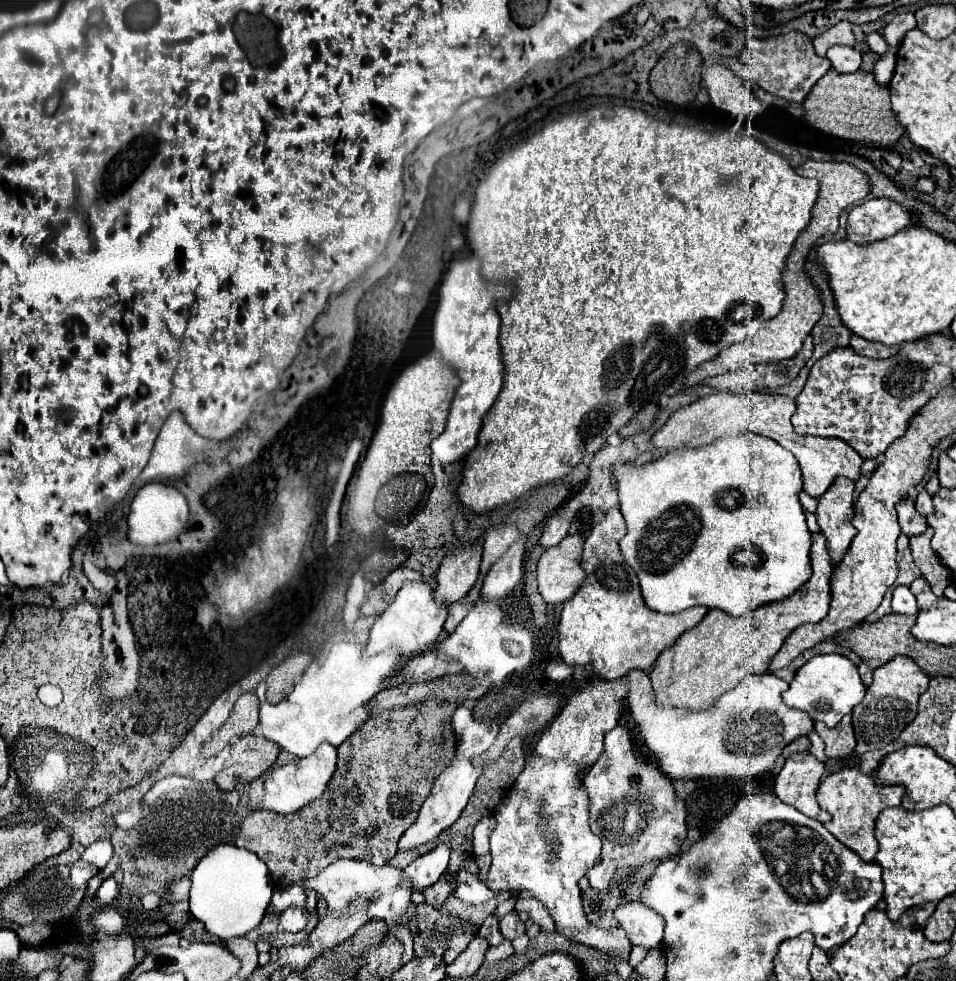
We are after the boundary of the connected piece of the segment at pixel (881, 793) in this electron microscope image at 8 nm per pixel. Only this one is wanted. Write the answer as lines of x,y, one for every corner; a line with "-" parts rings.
856,767
840,769
832,775
828,775
820,787
818,787
818,803
824,811
832,815
832,821
824,823
824,827
840,839
846,847
850,847
854,853
858,853
864,861
872,861
874,853
878,851
878,843
874,839
874,821
878,813
886,807
898,807
904,795
902,785
878,785
870,775
860,773

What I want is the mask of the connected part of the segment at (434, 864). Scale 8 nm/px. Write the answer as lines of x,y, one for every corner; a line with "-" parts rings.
440,843
436,849
420,855
414,863
402,869
402,875
408,879
408,885
412,891
422,891
430,885
434,885
440,875
446,871
450,857
450,847
446,843

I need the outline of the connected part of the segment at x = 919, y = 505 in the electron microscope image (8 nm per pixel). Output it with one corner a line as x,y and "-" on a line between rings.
920,491
918,497
916,497
916,511
922,513
922,517
928,517
932,511
934,511
934,505
932,505
932,497
928,495
928,491

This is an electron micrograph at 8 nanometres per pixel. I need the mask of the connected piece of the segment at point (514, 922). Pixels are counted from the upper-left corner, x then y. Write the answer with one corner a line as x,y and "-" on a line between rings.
516,911
504,915
504,919
500,921
500,931
502,931
504,939
510,939
510,941
512,941
516,935
524,933
524,923
520,921
520,917
518,917

